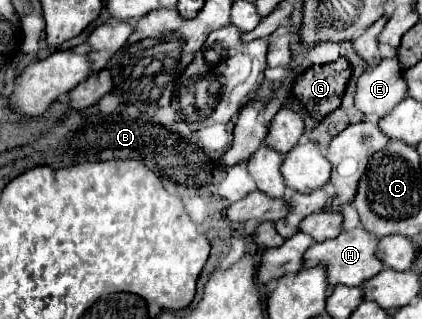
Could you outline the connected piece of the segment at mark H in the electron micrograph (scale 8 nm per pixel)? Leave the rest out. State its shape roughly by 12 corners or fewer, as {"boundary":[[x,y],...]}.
{"boundary":[[358,226],[310,246],[306,268],[330,286],[360,286],[384,268],[378,238]]}

